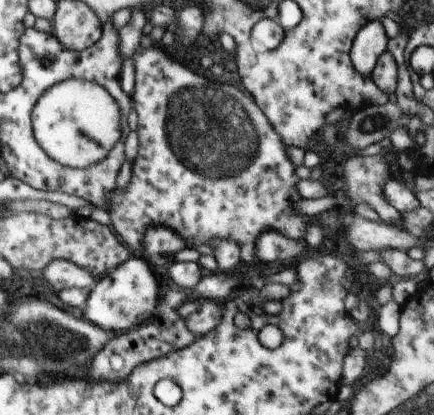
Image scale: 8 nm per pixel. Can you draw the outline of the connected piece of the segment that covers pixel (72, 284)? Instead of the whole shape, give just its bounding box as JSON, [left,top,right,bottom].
[44,258,100,291]

